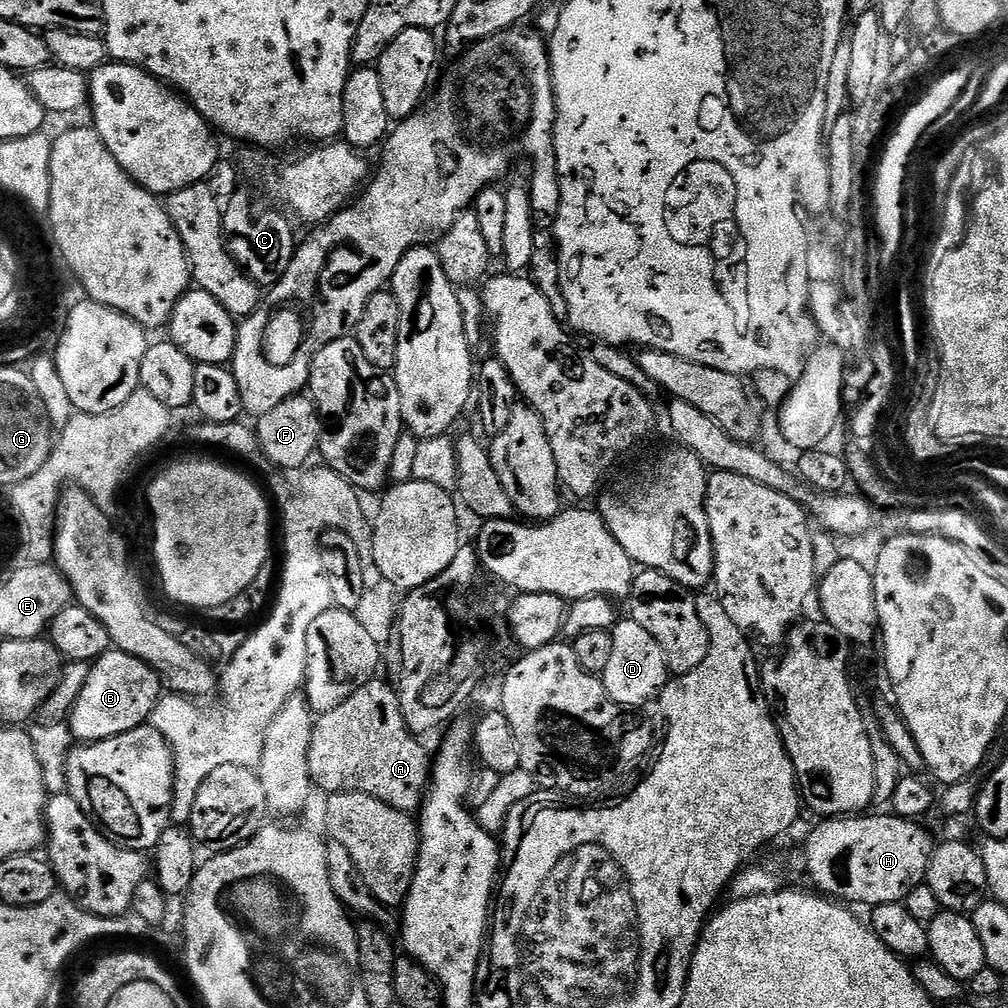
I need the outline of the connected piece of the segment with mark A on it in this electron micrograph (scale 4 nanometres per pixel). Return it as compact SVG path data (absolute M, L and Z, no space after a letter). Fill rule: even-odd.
M383 678L370 681L362 686L342 706L334 706L334 710L321 712L315 717L316 728L312 732L312 753L310 754L310 774L313 785L317 789L325 788L325 793L361 792L370 794L390 806L394 810L415 813L423 805L428 795L432 779L433 757L424 749L425 741L412 732L406 724L402 712L399 691L392 688Z

